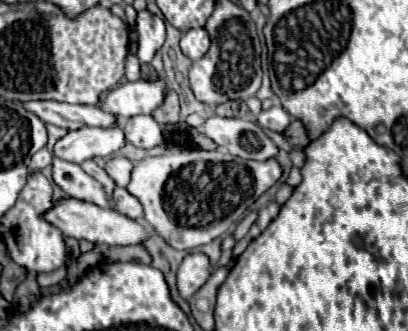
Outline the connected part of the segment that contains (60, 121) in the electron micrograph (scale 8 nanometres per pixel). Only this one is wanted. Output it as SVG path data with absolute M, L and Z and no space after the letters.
M29 101L21 105L35 113L43 123L63 129L81 129L83 125L111 127L115 123L115 117L101 111L97 105L71 105L59 101Z

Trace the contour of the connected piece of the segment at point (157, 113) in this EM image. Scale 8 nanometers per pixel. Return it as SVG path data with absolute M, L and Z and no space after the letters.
M169 91L165 95L163 105L153 111L153 119L157 119L159 125L169 125L169 123L179 121L179 97L177 97L177 93Z

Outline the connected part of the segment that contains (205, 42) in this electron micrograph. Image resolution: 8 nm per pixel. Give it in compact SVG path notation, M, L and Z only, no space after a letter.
M203 27L191 29L191 31L183 33L183 37L181 37L181 51L183 51L189 59L197 61L197 59L201 59L201 57L205 55L205 51L209 49L209 43L211 43L209 33L207 33Z

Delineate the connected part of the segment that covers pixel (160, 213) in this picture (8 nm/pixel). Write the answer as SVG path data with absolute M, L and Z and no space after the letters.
M181 149L137 163L127 191L141 201L145 219L171 247L195 249L227 233L247 207L279 181L281 173L283 169L275 159L247 161L229 155L225 149Z

